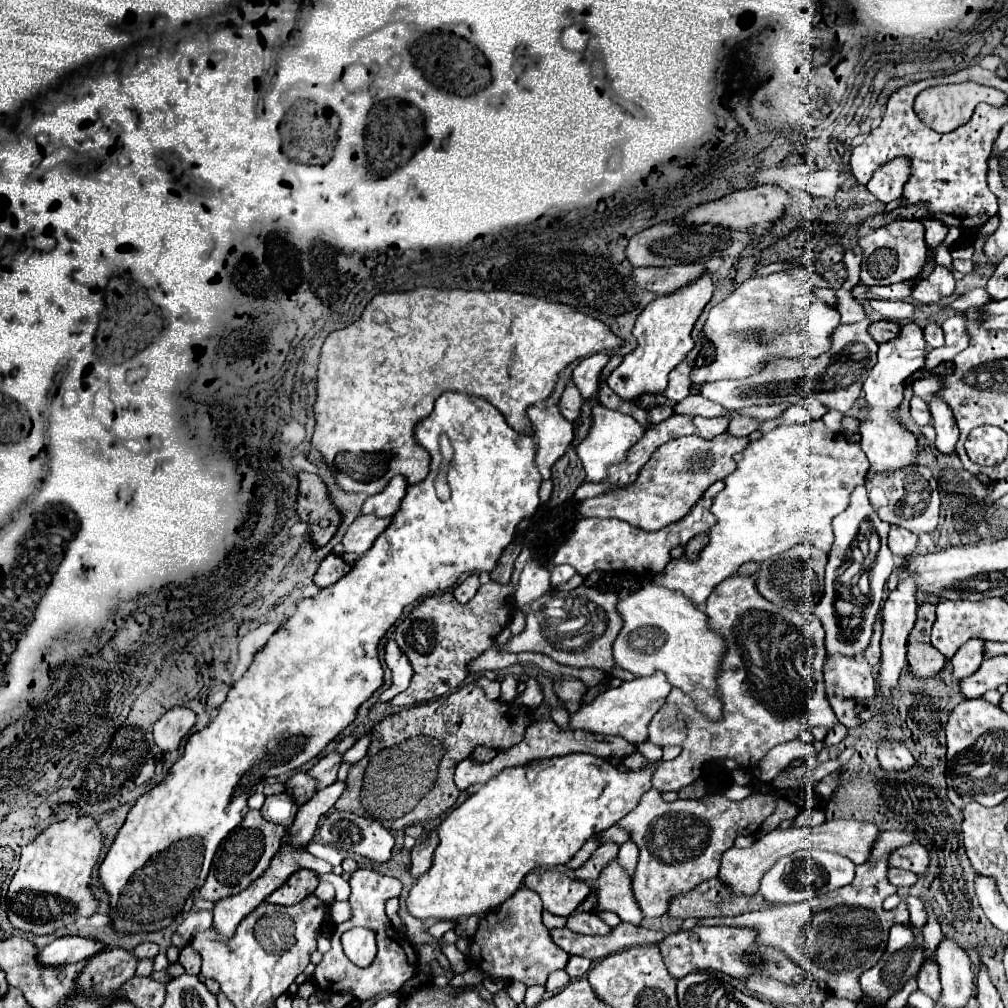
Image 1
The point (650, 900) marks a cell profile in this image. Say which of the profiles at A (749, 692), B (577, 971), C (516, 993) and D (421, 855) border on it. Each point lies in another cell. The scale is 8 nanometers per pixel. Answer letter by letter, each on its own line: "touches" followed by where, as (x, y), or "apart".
A: touches (657, 789)
B: apart
C: apart
D: apart

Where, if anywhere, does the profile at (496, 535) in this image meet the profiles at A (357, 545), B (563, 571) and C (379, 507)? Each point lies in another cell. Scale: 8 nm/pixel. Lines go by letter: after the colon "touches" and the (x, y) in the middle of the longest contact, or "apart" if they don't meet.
A: touches (376, 538)
B: apart
C: touches (401, 501)

